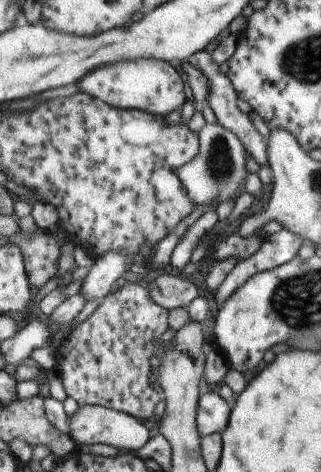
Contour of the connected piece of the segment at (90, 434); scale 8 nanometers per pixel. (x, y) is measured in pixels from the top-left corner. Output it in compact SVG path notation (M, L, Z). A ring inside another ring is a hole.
M79 406L79 409L67 419L69 419L69 427L71 427L69 435L77 447L97 443L99 445L113 445L119 450L135 451L141 449L151 437L147 427L141 423L141 420L128 413L109 409L108 407Z

